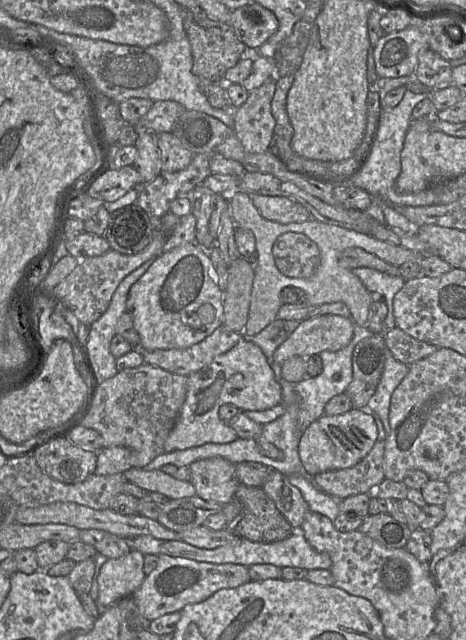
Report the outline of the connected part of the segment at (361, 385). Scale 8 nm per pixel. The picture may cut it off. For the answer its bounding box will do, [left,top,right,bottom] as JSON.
[344,333,386,410]

